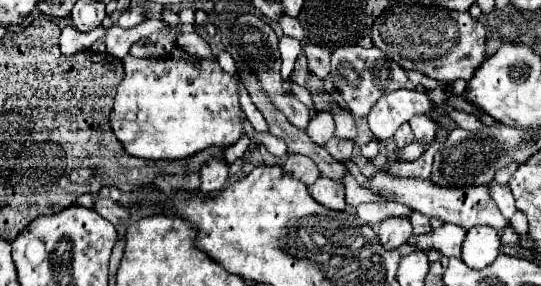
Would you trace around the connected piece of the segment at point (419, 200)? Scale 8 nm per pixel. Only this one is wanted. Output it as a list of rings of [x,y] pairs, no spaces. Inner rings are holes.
[[[386,170],[372,176],[370,188],[388,200],[406,204],[412,210],[422,212],[428,218],[438,218],[442,222],[456,224],[464,230],[470,230],[474,226],[492,226],[496,230],[504,228],[508,220],[498,210],[494,198],[490,196],[490,186],[470,186],[470,188],[440,188],[436,184],[430,184],[430,180],[412,180],[412,178],[394,178]]]

